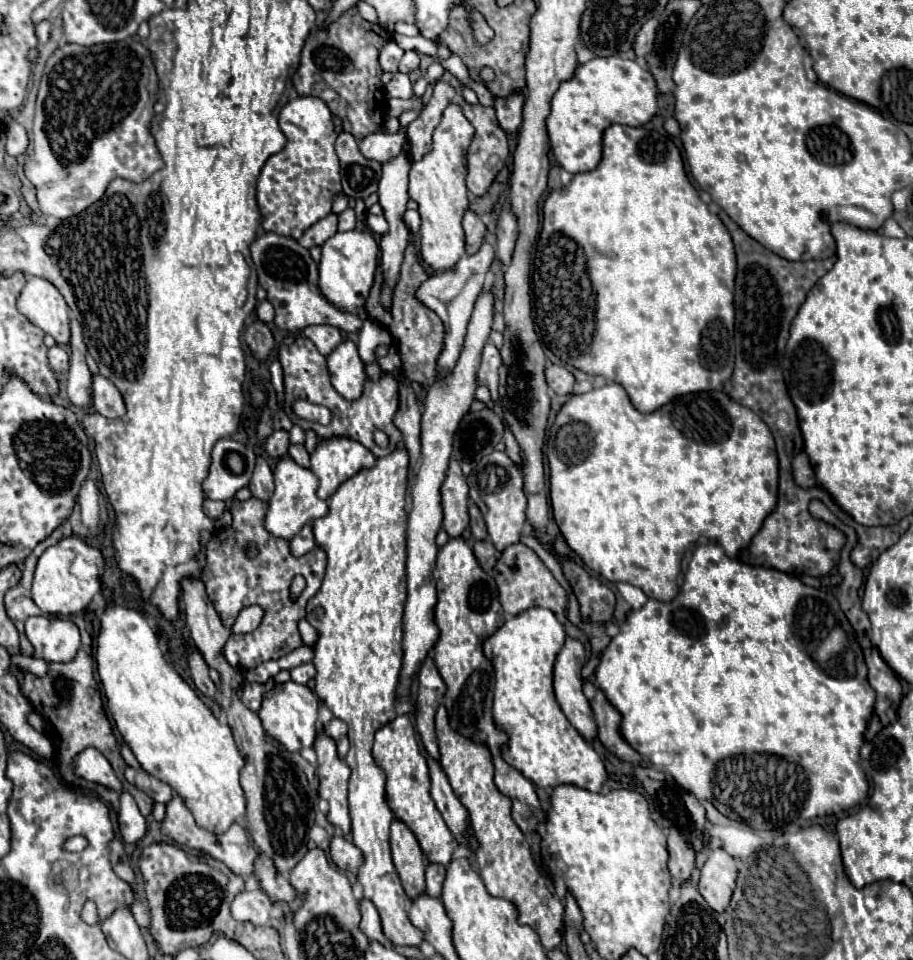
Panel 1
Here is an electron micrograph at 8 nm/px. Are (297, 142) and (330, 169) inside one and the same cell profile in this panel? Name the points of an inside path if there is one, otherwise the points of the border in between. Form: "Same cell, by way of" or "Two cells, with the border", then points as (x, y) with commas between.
Same cell, by way of (326, 165)

